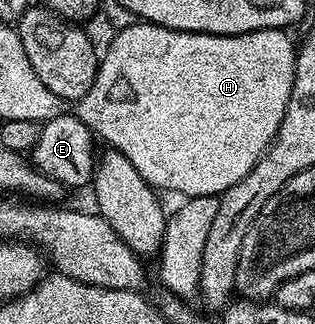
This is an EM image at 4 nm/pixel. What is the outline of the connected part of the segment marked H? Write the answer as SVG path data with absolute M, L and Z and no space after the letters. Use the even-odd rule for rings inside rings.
M138 20L136 25L126 29L116 30L110 43L99 57L95 83L91 83L89 92L90 100L101 105L101 113L92 112L88 121L88 127L94 135L101 137L106 146L119 150L127 159L131 159L131 167L143 175L148 185L158 191L170 189L173 193L182 193L182 198L217 197L228 191L243 175L259 163L259 159L269 150L269 144L275 139L279 131L279 123L283 123L283 115L287 111L287 99L291 99L291 87L295 79L295 63L297 62L297 49L295 41L288 37L285 29L256 29L250 33L236 33L234 37L221 37L217 33L184 33L178 29L168 29L162 25L151 25L147 21ZM121 105L126 109L125 117L121 114Z

